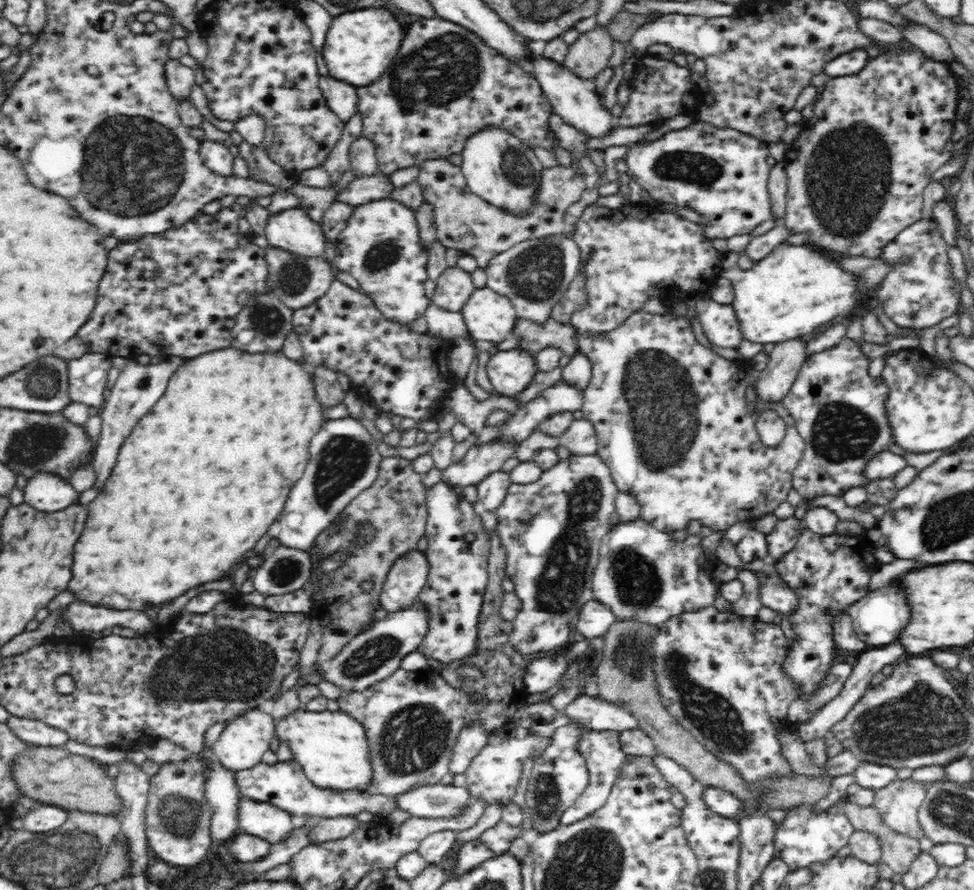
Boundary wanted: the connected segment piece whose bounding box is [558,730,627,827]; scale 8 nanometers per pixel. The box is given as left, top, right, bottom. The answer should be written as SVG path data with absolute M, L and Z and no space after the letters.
M602 730L602 732L586 731L579 740L579 751L584 755L588 765L589 785L572 803L572 806L568 806L568 808L560 814L560 818L558 818L559 826L566 827L574 824L574 822L578 822L578 820L594 814L606 804L615 780L621 771L621 766L627 757L627 754L622 750L622 747L620 747L620 741L618 740L616 731L612 730Z

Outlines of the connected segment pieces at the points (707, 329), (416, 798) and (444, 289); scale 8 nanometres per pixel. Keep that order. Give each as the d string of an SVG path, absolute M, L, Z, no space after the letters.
M713 299L697 302L697 313L708 342L720 348L735 348L743 338L738 333L738 321L730 304L719 304Z
M422 782L414 784L408 790L391 796L394 808L401 808L414 816L444 816L448 817L452 812L456 812L471 792L466 786L444 785L440 782Z
M460 265L448 267L442 270L435 282L431 302L442 310L460 313L462 304L474 290L470 272L462 269Z

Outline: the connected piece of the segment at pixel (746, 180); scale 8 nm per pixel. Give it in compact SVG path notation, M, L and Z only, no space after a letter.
M696 119L687 128L682 128L682 130L672 130L672 132L668 132L667 134L664 134L664 136L652 140L652 142L644 142L644 139L641 139L636 143L628 145L626 154L624 154L623 158L626 162L626 166L628 166L628 170L625 172L626 176L628 176L630 180L634 180L634 182L640 184L640 186L648 192L648 196L650 196L652 200L658 201L659 203L677 205L678 207L688 207L690 210L696 212L696 214L699 214L704 218L704 225L700 226L702 227L702 233L704 233L704 236L706 236L707 239L715 241L719 238L730 238L730 236L740 234L740 232L748 234L762 221L771 219L767 180L770 169L773 166L766 162L766 157L768 155L769 149L767 148L766 143L760 141L757 137L754 137L754 135L750 135L750 133L738 131L732 127L714 127L714 124Z

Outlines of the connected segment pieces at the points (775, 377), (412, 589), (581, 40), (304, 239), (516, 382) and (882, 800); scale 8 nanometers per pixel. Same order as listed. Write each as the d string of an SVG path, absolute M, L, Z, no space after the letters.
M794 336L776 343L766 368L758 372L757 392L764 400L781 400L796 380L796 374L808 356L808 342Z
M418 550L398 560L381 591L381 609L387 614L410 610L426 583L428 570L424 554Z
M596 22L595 28L580 33L578 39L568 45L563 64L582 79L590 80L608 65L612 42L614 39L608 33L606 24Z
M298 207L271 216L265 237L271 246L283 248L296 256L315 259L324 257L326 250L326 239L318 223Z
M516 349L491 354L486 362L486 371L494 390L504 397L512 397L518 390L526 388L528 380L537 372L534 359Z
M894 778L890 784L875 791L871 805L880 811L890 828L919 839L924 835L916 819L916 810L924 798L924 792L923 783L911 778Z

